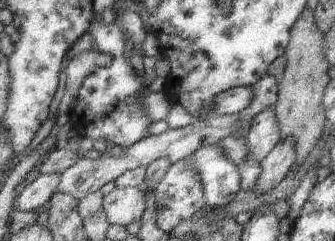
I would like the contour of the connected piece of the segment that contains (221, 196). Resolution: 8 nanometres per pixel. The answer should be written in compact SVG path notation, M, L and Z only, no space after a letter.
M205 144L188 162L199 176L205 192L206 205L221 210L235 200L241 190L239 166L217 144Z

